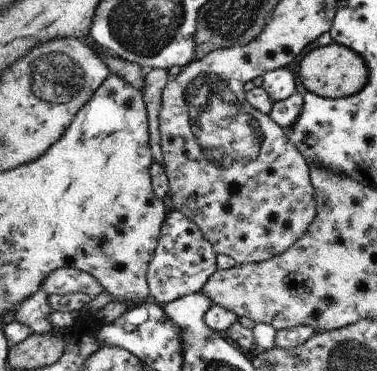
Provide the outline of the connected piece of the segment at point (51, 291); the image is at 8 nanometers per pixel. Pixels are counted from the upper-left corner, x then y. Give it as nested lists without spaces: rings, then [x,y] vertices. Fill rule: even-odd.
[[[60,268],[53,271],[42,283],[41,290],[48,295],[83,293],[90,297],[98,297],[105,292],[105,288],[102,287],[102,283],[98,283],[98,279],[76,268]]]

